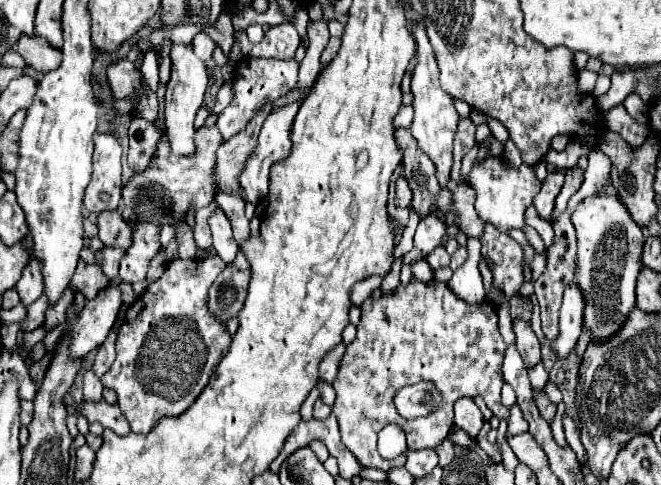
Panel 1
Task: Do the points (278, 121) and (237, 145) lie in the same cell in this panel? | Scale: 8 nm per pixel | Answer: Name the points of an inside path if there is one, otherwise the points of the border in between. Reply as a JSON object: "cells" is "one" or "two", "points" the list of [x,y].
{"cells":"two","points":[[240,185],[239,177],[246,167],[248,158],[254,153],[258,145],[259,133],[266,118],[277,107],[285,107],[286,104],[299,102]]}

